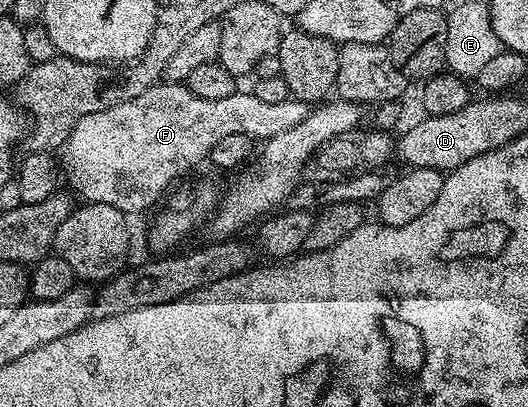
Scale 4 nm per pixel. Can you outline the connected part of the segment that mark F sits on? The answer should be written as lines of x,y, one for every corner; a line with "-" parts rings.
159,84
136,96
136,100
128,100
124,104
116,104
116,108
92,112
92,116
81,118
72,128
70,139
61,151
60,166
65,181
66,178
70,181
69,189
75,195
78,193
83,203
112,204
112,208
120,208
134,215
148,209
177,178
184,177
201,162
205,163
212,148
216,148
224,136
243,134
255,140
280,136
280,132
296,128
296,124
310,115
310,111
307,103
293,96
277,104
268,104
253,92
235,92
232,96
224,96
224,100
200,100
200,96
187,90
185,85

